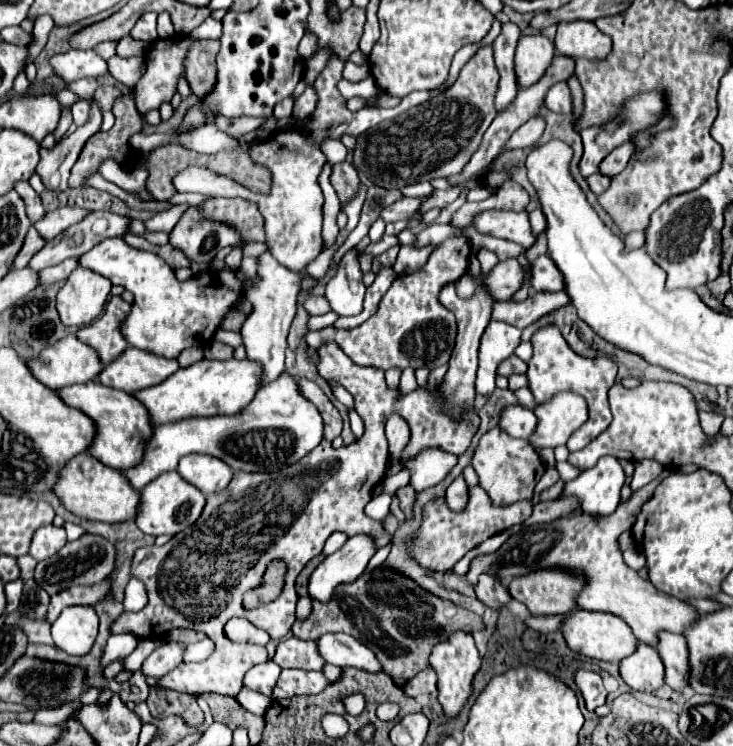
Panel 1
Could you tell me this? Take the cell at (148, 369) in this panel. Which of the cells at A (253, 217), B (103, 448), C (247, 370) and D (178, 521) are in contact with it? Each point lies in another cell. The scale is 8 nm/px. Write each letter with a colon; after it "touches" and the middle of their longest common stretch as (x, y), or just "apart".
A: apart
B: touches (113, 387)
C: touches (156, 383)
D: apart

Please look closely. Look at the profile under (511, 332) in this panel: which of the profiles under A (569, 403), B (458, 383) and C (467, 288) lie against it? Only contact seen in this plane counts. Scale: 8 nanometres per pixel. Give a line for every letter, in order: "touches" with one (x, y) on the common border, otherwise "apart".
A: apart
B: touches (478, 360)
C: apart

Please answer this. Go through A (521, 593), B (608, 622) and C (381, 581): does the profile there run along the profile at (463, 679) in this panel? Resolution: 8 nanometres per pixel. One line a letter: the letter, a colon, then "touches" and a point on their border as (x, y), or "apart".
A: apart
B: apart
C: touches (443, 641)

